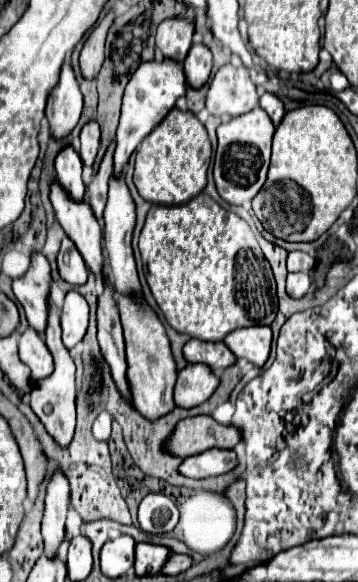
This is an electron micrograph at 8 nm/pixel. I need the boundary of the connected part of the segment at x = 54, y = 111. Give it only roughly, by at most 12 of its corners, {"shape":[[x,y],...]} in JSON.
{"shape":[[70,63],[46,107],[50,135],[68,137],[82,113]]}

